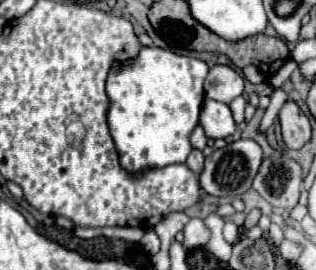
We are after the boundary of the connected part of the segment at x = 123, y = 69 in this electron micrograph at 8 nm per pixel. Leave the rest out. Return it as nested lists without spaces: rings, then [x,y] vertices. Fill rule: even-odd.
[[[142,47],[138,59],[118,65],[110,71],[106,81],[106,93],[110,97],[108,125],[120,157],[122,169],[128,173],[138,173],[144,169],[158,169],[174,163],[186,163],[190,147],[190,133],[198,125],[200,105],[204,101],[204,79],[208,75],[208,65],[196,57],[176,55],[160,47]]]

